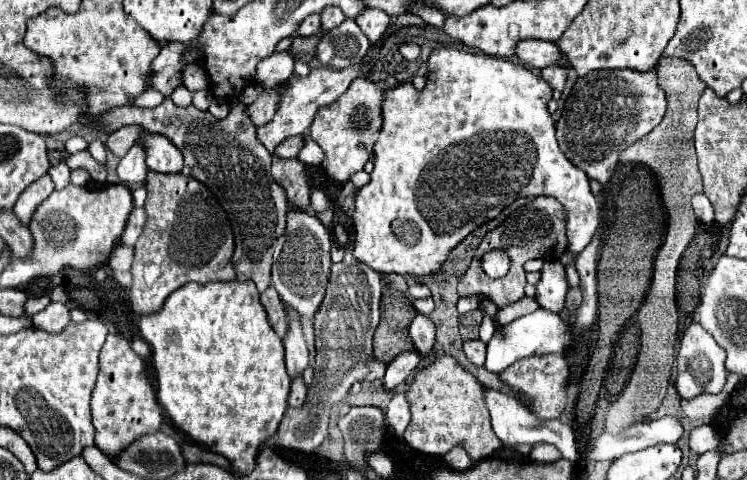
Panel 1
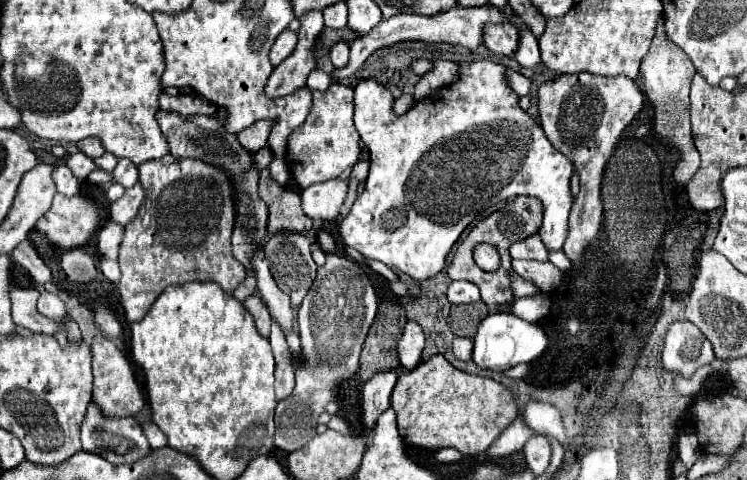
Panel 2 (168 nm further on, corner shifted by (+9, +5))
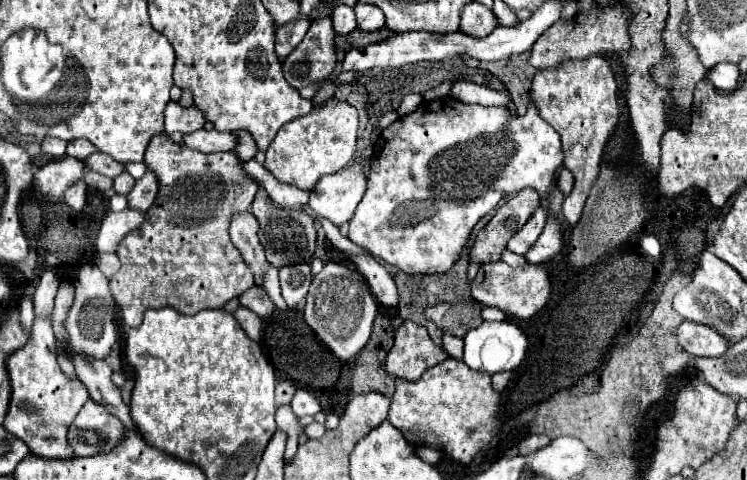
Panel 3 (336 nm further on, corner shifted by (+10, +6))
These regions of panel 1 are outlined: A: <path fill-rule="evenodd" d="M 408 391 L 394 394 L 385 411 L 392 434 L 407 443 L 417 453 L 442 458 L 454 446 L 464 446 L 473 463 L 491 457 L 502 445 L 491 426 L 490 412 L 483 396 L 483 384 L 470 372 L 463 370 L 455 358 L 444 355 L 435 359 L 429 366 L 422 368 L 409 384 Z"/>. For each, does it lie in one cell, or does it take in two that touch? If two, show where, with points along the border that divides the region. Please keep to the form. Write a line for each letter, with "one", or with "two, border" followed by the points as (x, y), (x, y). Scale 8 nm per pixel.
A: two, border (405, 393), (405, 398), (409, 404), (410, 419), (401, 436)

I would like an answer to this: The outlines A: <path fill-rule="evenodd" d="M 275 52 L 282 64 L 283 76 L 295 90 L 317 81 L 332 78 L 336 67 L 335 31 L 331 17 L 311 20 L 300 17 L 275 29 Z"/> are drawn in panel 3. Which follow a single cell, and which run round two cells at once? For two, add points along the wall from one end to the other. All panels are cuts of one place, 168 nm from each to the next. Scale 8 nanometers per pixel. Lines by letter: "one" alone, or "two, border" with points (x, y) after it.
A: two, border (312, 20), (301, 40), (280, 60)

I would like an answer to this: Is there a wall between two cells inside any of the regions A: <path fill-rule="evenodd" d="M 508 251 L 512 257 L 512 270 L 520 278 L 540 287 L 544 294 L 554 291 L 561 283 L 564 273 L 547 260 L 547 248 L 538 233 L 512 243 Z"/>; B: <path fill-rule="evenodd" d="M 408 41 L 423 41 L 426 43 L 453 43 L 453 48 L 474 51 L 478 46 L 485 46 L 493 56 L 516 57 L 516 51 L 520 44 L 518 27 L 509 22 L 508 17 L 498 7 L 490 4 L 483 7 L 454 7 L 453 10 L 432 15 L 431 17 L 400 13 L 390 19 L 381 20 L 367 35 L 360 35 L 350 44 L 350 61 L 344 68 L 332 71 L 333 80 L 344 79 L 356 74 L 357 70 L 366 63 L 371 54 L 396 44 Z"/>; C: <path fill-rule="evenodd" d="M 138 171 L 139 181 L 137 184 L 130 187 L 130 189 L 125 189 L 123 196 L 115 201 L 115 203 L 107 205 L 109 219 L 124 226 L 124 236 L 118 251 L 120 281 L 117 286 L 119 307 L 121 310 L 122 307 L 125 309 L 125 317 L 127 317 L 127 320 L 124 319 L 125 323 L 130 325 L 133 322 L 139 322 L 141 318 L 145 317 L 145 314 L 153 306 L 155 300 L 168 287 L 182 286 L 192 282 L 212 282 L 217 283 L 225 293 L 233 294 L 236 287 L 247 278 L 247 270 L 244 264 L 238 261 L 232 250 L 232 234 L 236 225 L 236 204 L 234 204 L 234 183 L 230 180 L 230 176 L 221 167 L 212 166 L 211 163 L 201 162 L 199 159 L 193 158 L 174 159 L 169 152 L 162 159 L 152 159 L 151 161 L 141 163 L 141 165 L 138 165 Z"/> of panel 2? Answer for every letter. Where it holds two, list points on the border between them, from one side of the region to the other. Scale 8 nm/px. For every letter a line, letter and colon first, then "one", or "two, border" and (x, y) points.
A: two, border (512, 259), (529, 259), (546, 260)
B: two, border (508, 22), (506, 20), (502, 22), (489, 22), (482, 30), (484, 44)
C: two, border (139, 182), (144, 190), (144, 197), (135, 216), (124, 226)

